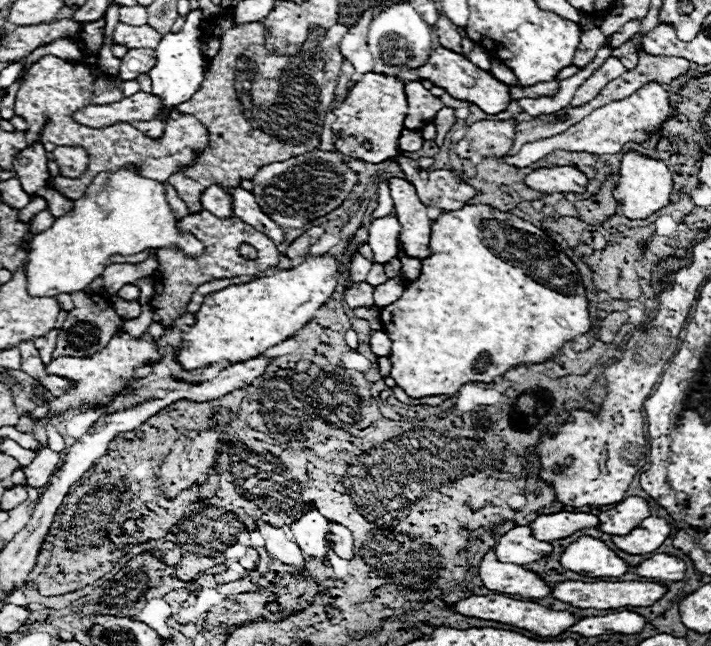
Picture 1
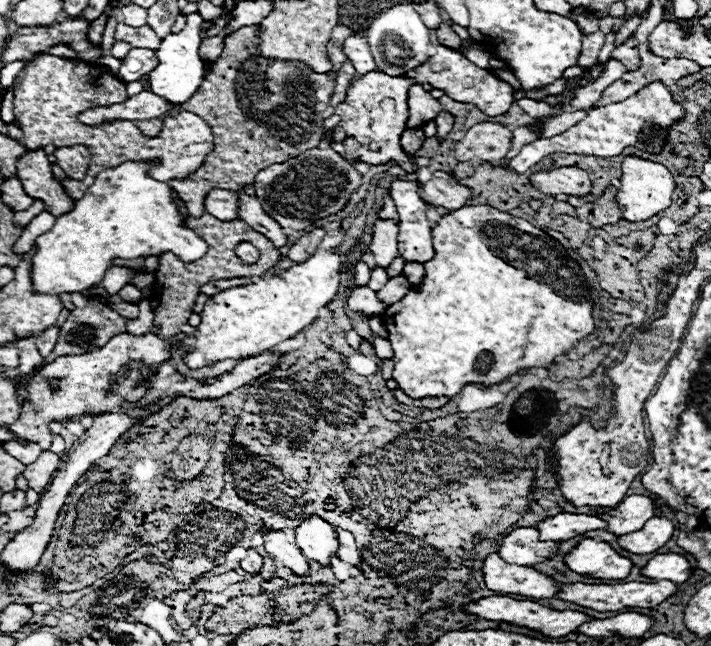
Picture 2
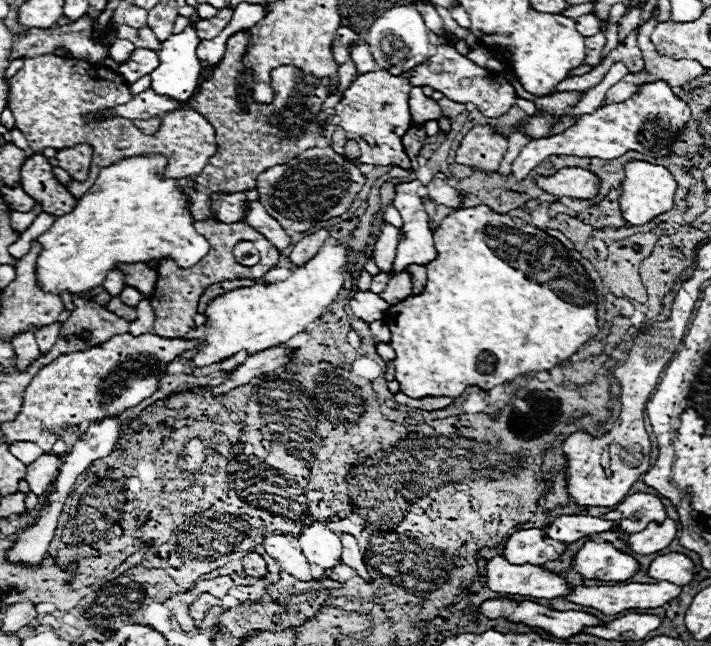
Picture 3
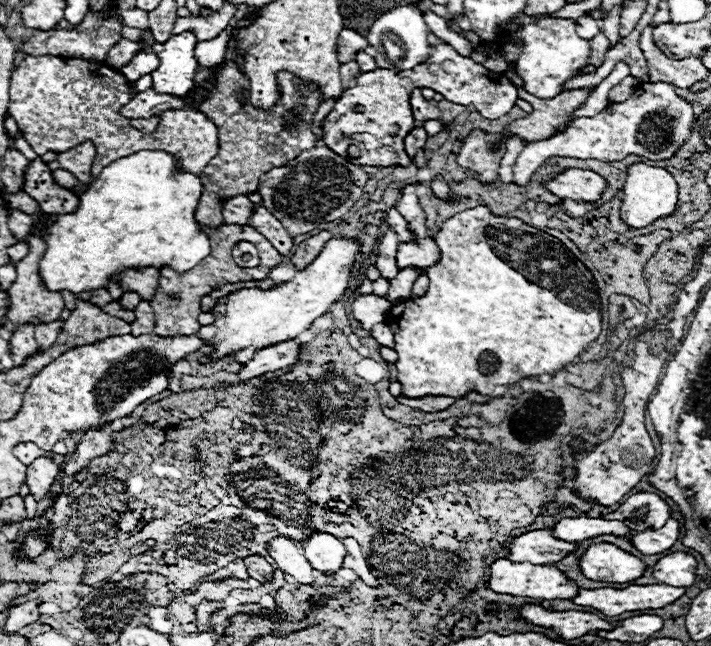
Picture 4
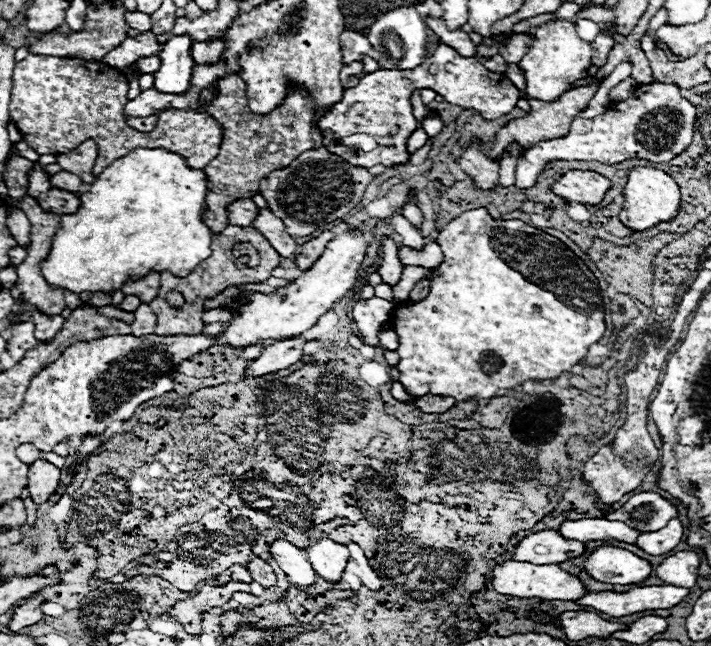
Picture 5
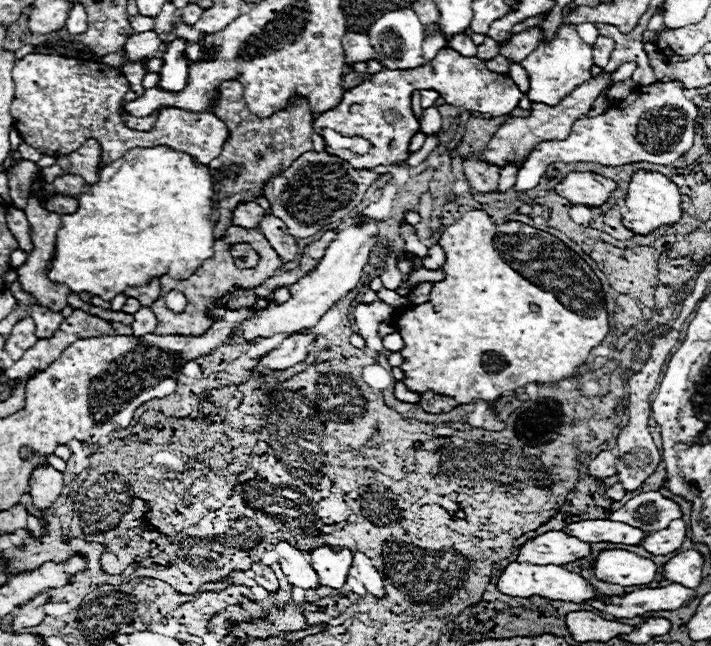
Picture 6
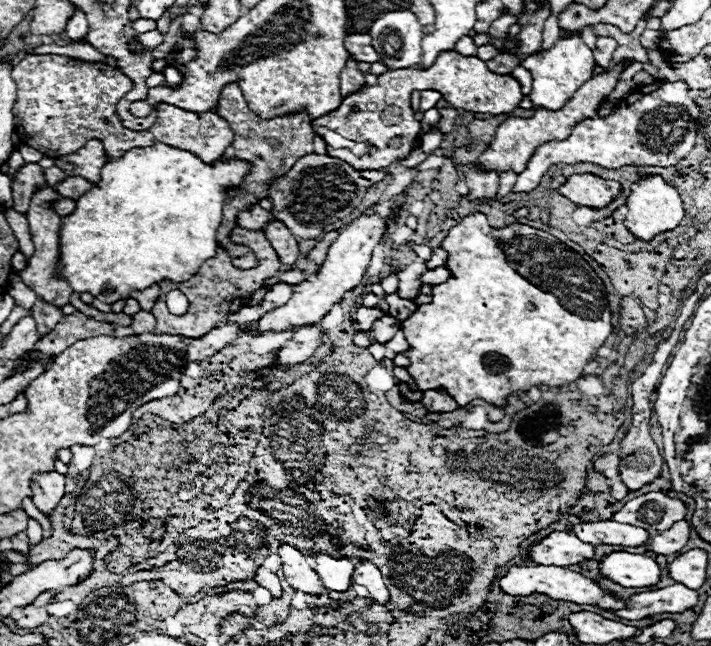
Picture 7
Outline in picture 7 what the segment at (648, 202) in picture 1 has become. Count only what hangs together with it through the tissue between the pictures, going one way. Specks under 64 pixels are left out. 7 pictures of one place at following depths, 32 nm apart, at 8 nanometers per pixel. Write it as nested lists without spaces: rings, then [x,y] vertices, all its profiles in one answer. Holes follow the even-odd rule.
[[[660,176],[642,180],[640,184],[632,186],[632,194],[628,198],[628,214],[626,214],[626,228],[634,238],[640,238],[642,242],[650,242],[654,236],[674,230],[684,220],[684,206],[680,200],[680,194],[676,188],[666,184]]]

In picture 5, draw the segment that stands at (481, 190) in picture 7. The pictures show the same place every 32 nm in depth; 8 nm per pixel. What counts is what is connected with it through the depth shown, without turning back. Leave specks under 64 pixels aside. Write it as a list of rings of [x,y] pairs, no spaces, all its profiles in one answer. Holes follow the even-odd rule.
[[[470,148],[462,154],[460,158],[462,170],[474,180],[474,184],[482,190],[492,190],[498,186],[498,162],[492,162],[486,158],[484,150],[480,148]]]

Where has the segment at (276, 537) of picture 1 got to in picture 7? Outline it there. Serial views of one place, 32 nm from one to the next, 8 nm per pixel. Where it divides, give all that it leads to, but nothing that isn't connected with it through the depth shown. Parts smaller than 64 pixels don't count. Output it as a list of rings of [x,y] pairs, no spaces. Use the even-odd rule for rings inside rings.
[[[282,544],[278,548],[278,556],[282,558],[282,564],[284,564],[286,582],[294,590],[302,590],[310,596],[320,596],[324,592],[324,584],[322,584],[320,576],[316,574],[316,570],[312,570],[310,560],[300,550],[296,550],[288,544]]]

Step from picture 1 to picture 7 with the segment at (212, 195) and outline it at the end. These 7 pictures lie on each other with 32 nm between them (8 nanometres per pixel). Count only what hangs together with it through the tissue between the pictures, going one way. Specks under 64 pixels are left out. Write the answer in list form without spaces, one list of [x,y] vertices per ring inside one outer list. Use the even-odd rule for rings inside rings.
[[[258,204],[252,206],[250,210],[244,210],[238,214],[238,226],[246,230],[264,230],[264,226],[272,220],[272,214]]]

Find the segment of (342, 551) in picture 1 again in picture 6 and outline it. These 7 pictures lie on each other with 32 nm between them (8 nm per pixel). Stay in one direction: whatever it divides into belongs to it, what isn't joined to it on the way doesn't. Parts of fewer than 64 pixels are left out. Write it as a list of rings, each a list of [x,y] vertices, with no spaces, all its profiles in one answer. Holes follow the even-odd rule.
[[[354,554],[354,562],[352,562],[352,576],[362,582],[366,586],[366,590],[376,596],[376,598],[382,598],[386,596],[386,590],[384,590],[384,582],[382,582],[382,576],[380,572],[372,566],[372,562],[364,556],[364,554]]]

